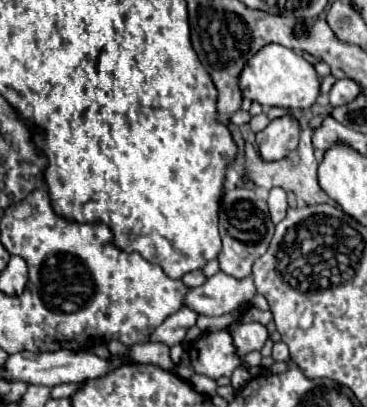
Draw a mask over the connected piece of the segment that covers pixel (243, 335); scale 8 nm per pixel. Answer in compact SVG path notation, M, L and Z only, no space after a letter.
M257 322L239 324L231 334L235 338L235 346L237 346L239 354L261 350L269 338L267 328L263 324L257 324Z

